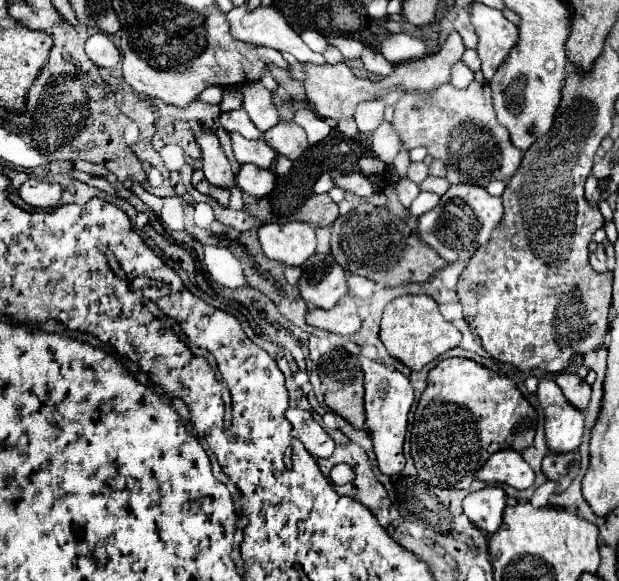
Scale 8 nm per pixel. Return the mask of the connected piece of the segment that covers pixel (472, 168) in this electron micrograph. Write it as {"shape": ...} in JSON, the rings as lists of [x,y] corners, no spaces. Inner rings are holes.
{"shape":[[[474,80],[464,90],[444,84],[436,94],[406,92],[394,106],[392,128],[408,150],[424,146],[432,158],[442,160],[450,184],[488,186],[490,180],[508,180],[522,160],[522,152],[508,138],[508,130],[496,120],[488,82]]]}

